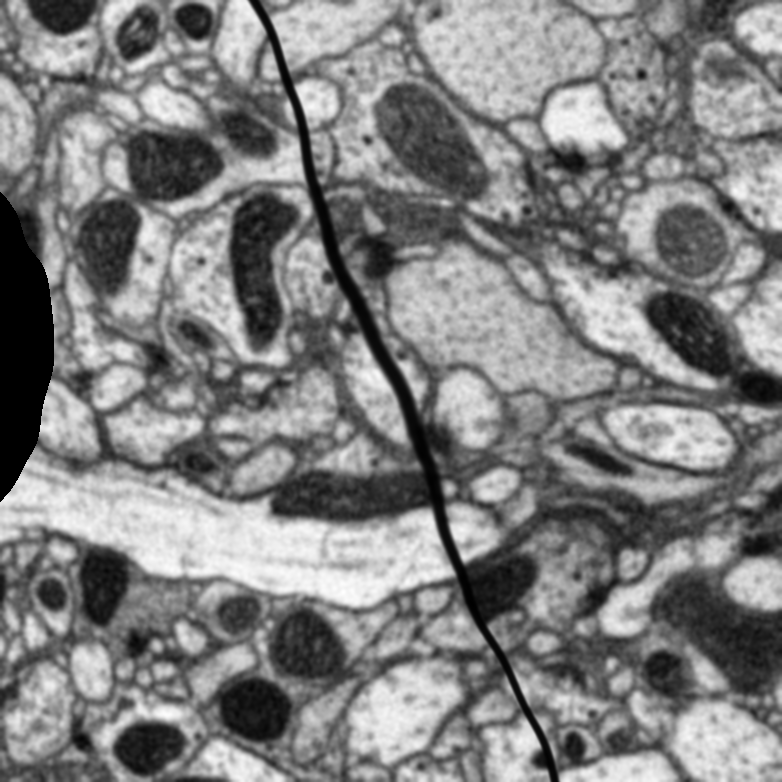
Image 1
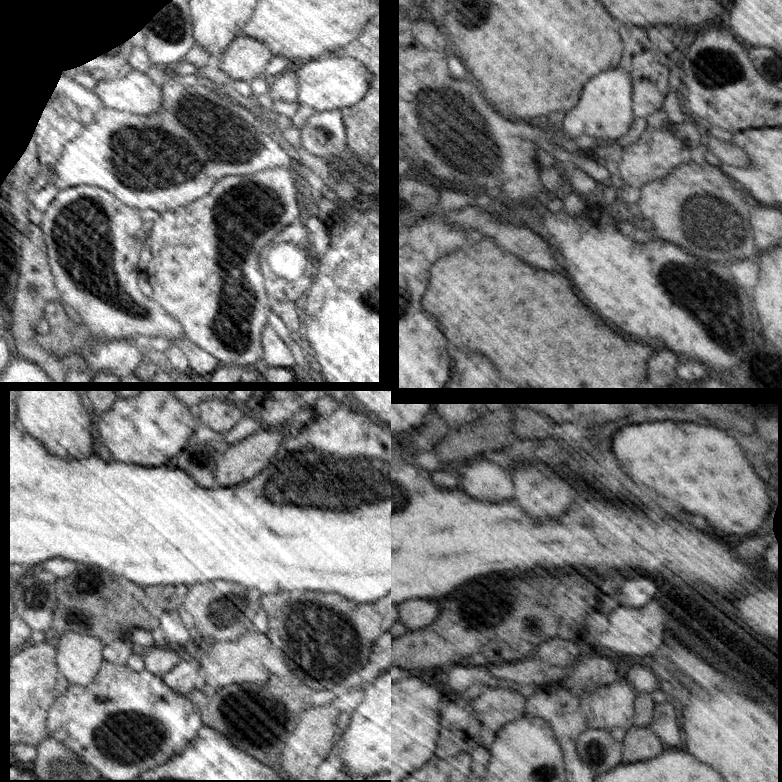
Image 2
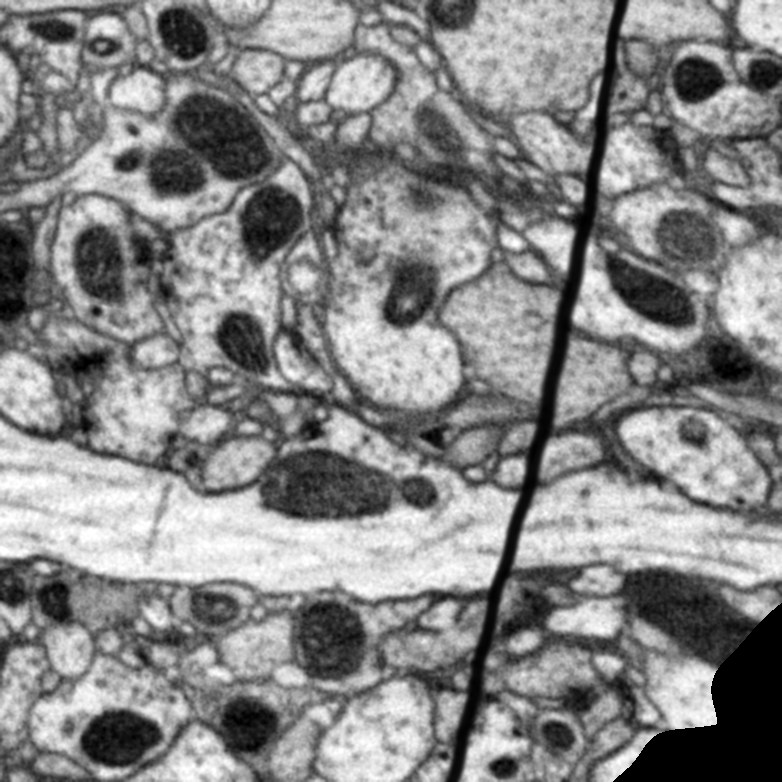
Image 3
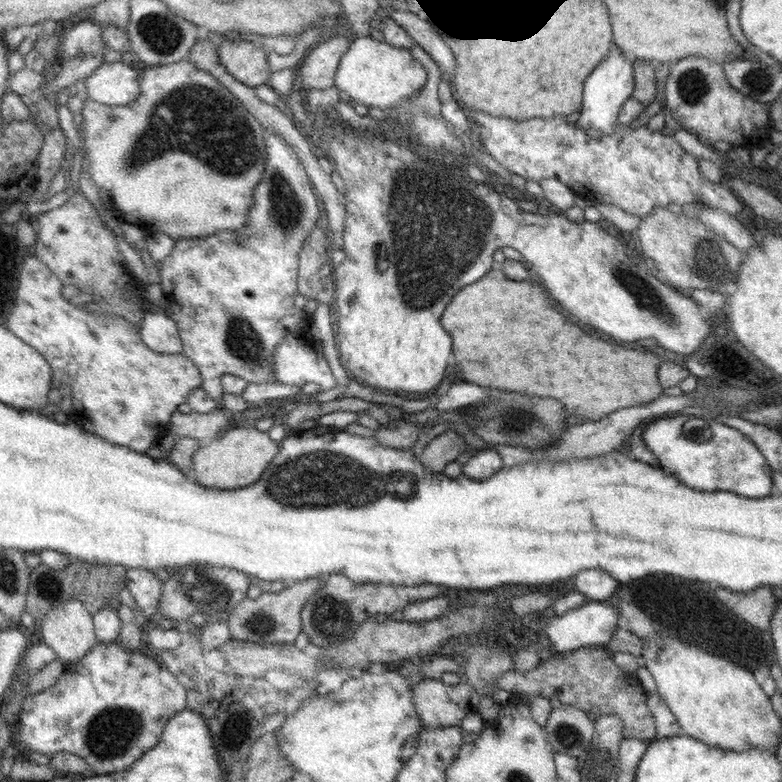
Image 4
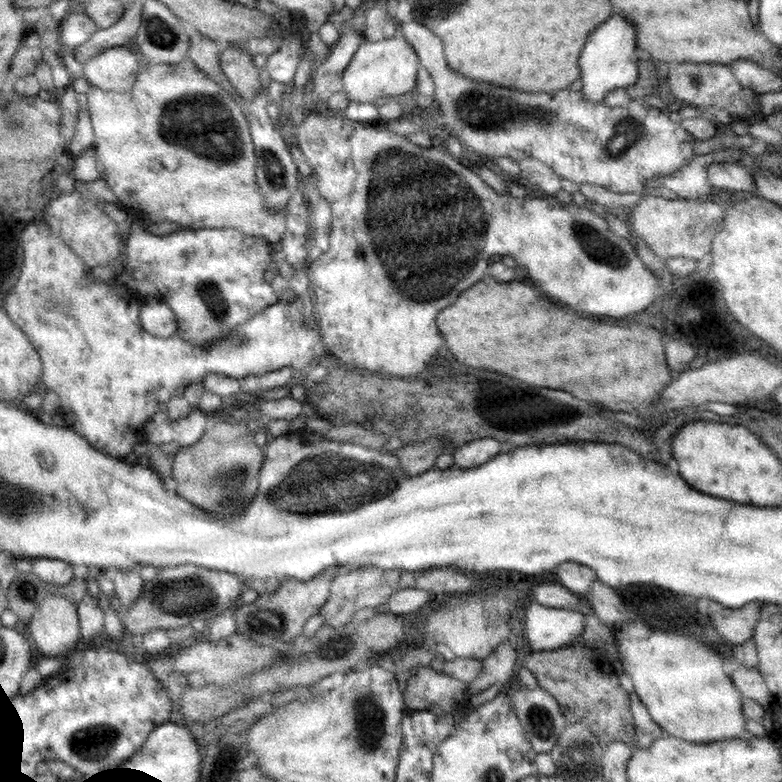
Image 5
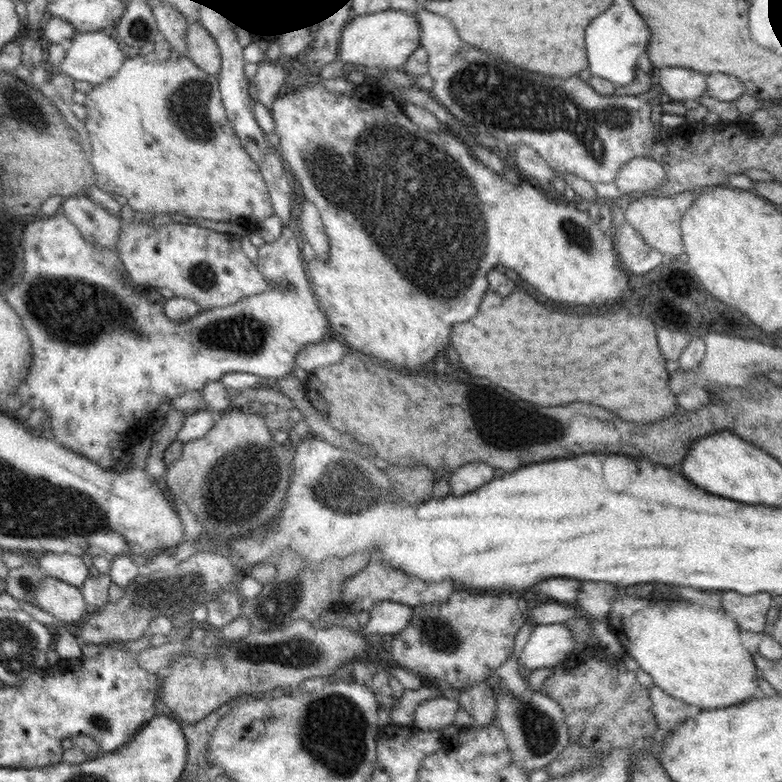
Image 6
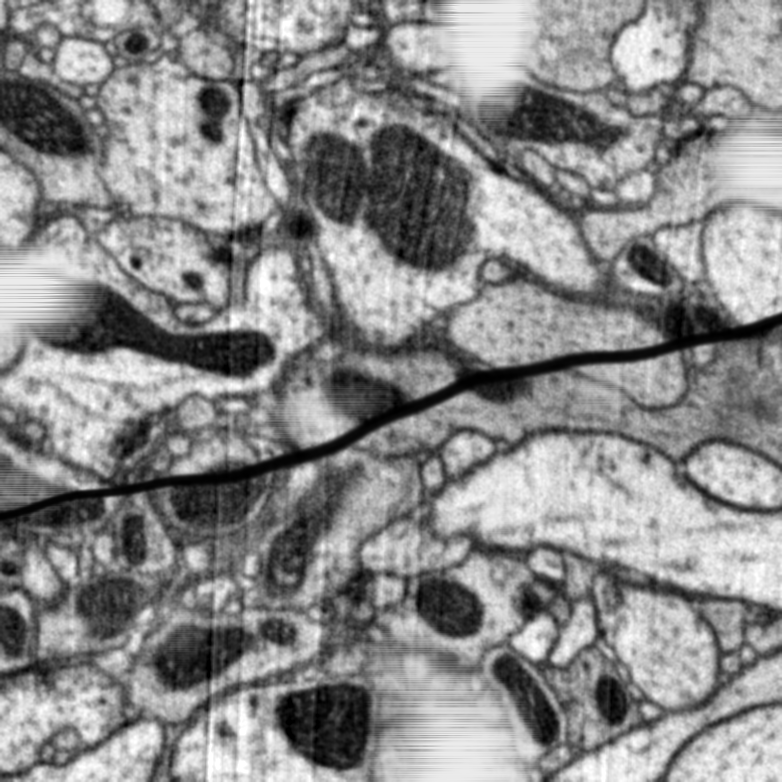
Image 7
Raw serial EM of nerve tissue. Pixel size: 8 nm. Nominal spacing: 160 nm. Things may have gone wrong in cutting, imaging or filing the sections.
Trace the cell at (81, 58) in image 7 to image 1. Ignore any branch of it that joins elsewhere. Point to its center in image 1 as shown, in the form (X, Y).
(177, 109)

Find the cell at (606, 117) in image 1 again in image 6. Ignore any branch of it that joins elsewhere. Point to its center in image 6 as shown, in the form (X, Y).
(611, 45)

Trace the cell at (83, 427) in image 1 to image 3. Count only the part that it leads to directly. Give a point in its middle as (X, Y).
(20, 387)

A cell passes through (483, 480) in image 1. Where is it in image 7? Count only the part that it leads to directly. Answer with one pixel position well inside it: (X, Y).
(462, 451)

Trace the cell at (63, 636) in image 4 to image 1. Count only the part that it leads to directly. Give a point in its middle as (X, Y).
(91, 668)

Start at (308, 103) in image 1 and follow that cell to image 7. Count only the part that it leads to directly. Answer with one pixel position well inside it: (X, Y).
(415, 49)

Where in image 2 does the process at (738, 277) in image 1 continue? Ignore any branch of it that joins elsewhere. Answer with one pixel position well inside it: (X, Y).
(769, 226)

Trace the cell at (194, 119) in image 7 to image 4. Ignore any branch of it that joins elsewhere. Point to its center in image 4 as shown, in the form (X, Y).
(177, 161)

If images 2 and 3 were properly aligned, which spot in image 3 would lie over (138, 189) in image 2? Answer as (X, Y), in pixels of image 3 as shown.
(155, 201)

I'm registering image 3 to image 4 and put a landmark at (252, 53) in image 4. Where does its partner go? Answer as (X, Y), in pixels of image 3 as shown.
(261, 66)

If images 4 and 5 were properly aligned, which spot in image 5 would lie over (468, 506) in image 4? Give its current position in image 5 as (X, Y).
(468, 491)

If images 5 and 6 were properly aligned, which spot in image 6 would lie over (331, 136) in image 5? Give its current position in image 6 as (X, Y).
(311, 120)

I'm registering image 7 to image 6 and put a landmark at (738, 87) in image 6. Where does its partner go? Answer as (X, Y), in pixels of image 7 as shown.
(765, 102)

